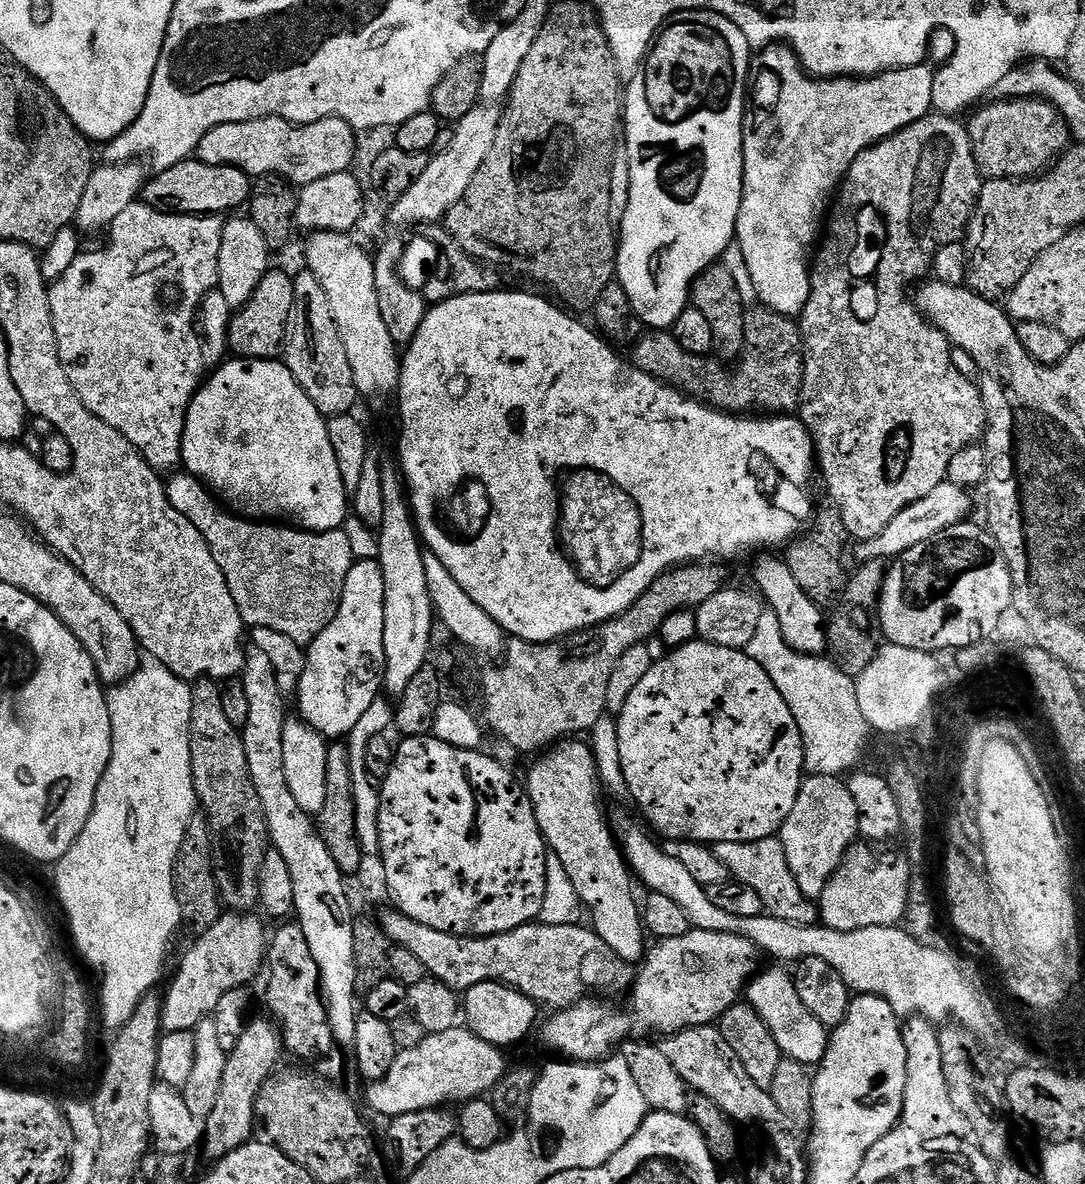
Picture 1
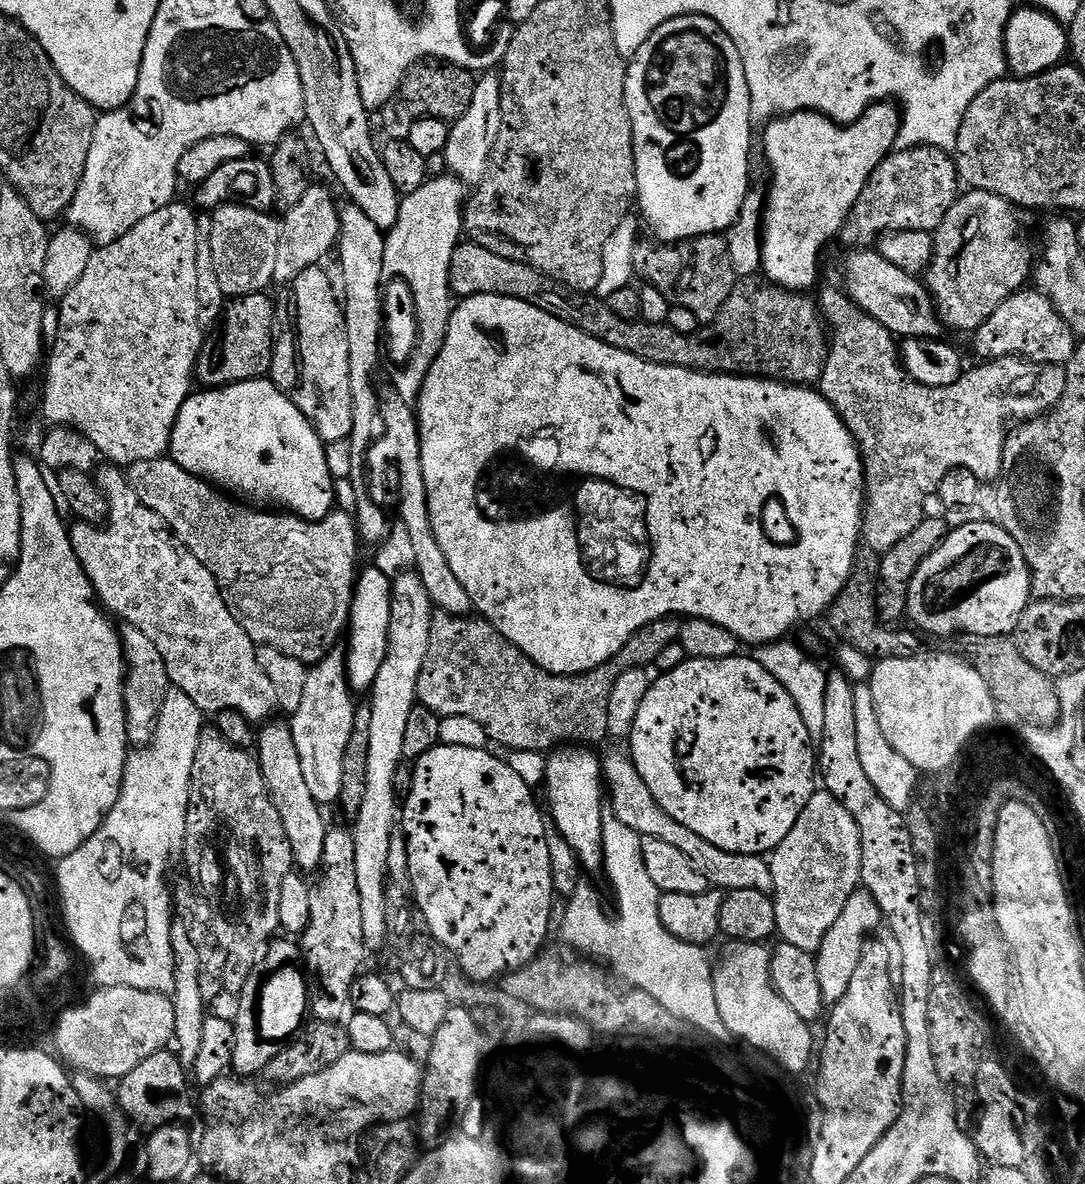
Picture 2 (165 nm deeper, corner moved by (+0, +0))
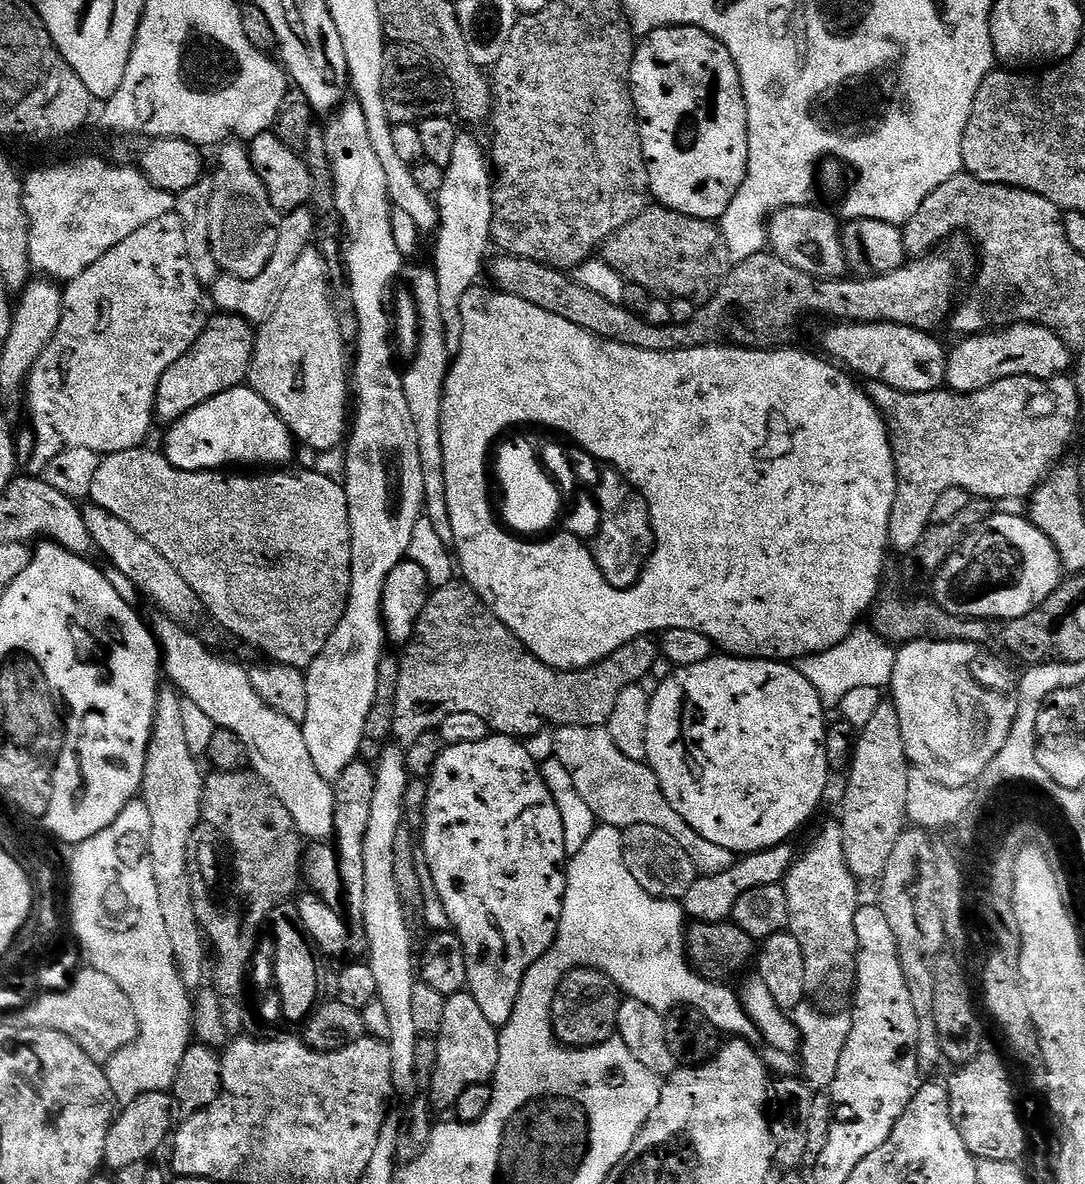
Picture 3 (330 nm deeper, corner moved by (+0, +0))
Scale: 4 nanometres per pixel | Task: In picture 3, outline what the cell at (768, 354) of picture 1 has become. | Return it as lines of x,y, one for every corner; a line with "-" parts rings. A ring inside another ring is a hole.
765,250
763,252
756,252
750,258
740,260
739,263
733,267
732,273
726,278
726,282
716,292
715,298
709,300
707,304
697,307
694,318
685,324
667,324
666,326
654,326
649,324
647,320
630,314
630,310
626,310
620,304
611,304
606,302
606,298
602,298
600,294
594,294
594,290
586,290
582,285
577,284
575,279
568,280
563,271
555,268
550,268
546,264
536,264
533,260
523,260
520,256
509,256
507,254
497,255
497,260
490,264
490,272
492,268
492,280
499,291
522,298
522,302
534,302
534,306
542,306
542,310
550,310
550,314
558,314
558,318
566,318
566,322
570,322
574,326
578,326
582,330
586,330
590,334
600,336
603,340
613,340
619,344
626,346
634,346
638,350
650,350
651,352
675,352
678,348
699,348
701,346
712,346
717,342
727,342
729,345
737,348
759,348
769,340
769,345
772,346
788,346
793,343
792,335
796,332
796,323
807,314
811,308
817,308
820,312
829,312
830,315
836,316
837,321
840,322
855,322
858,324
897,324
898,326
910,326
917,328
923,332
932,332
940,323
947,321
954,311
954,299
952,295
956,292
956,264
948,256
940,256
941,254
929,254
923,258
913,259
911,262
905,263
904,267
894,270
893,272
881,272
879,274
869,275
869,280
848,280
849,278
841,278
839,280
820,280
816,276
810,274
802,274
802,270
794,270
794,266
786,266
786,262
782,262
782,258
772,255
771,251

